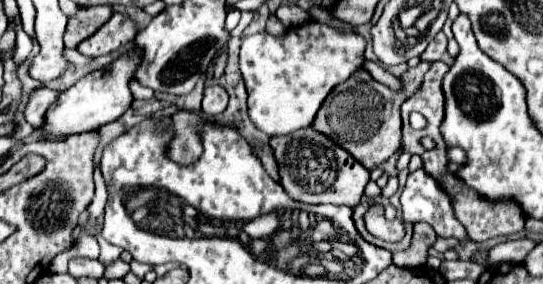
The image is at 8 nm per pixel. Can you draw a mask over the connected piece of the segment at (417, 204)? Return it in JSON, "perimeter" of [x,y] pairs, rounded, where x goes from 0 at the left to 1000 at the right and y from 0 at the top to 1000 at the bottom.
{"perimeter":[[[779,592],[751,616],[746,669],[738,683],[738,725],[742,725],[742,775],[746,782],[783,782],[783,789],[797,796],[797,810],[812,838],[834,831],[842,845],[860,845],[860,817],[853,810],[853,789],[834,754],[831,697],[820,683],[820,669],[808,655],[808,641],[801,627],[783,613]]]}

